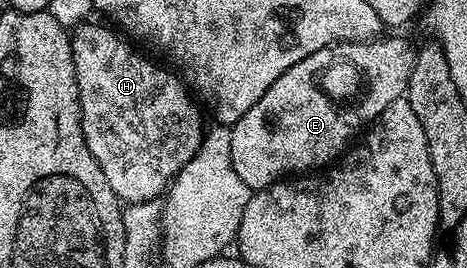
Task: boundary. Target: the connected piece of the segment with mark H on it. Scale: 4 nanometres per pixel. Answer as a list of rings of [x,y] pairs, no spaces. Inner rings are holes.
[[[83,21],[73,27],[70,40],[74,49],[74,67],[78,77],[82,131],[86,147],[100,166],[100,172],[104,172],[104,180],[108,180],[112,192],[119,200],[126,204],[153,202],[167,193],[174,177],[181,172],[184,164],[194,159],[202,146],[204,125],[202,126],[202,114],[198,111],[199,103],[177,73],[171,72],[165,65],[157,66],[144,55],[137,54],[129,46],[131,43],[109,25],[97,26],[90,21]]]

